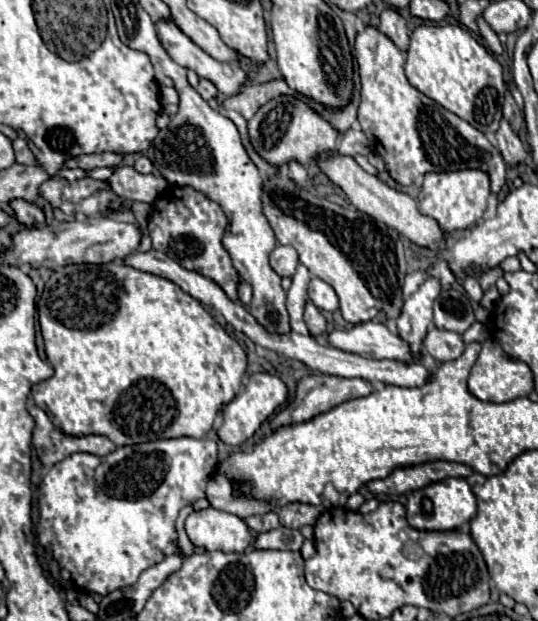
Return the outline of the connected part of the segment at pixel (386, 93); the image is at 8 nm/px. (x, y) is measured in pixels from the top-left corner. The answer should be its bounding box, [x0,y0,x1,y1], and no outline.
[356,27,506,193]

